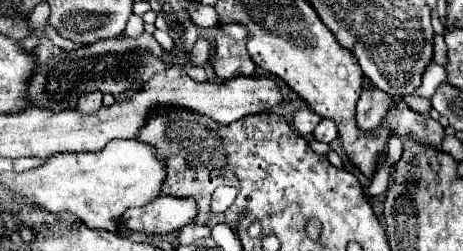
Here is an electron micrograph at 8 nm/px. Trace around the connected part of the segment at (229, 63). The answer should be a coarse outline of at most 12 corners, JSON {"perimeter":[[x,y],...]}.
{"perimeter":[[217,26],[213,68],[221,80],[257,74],[245,28]]}

